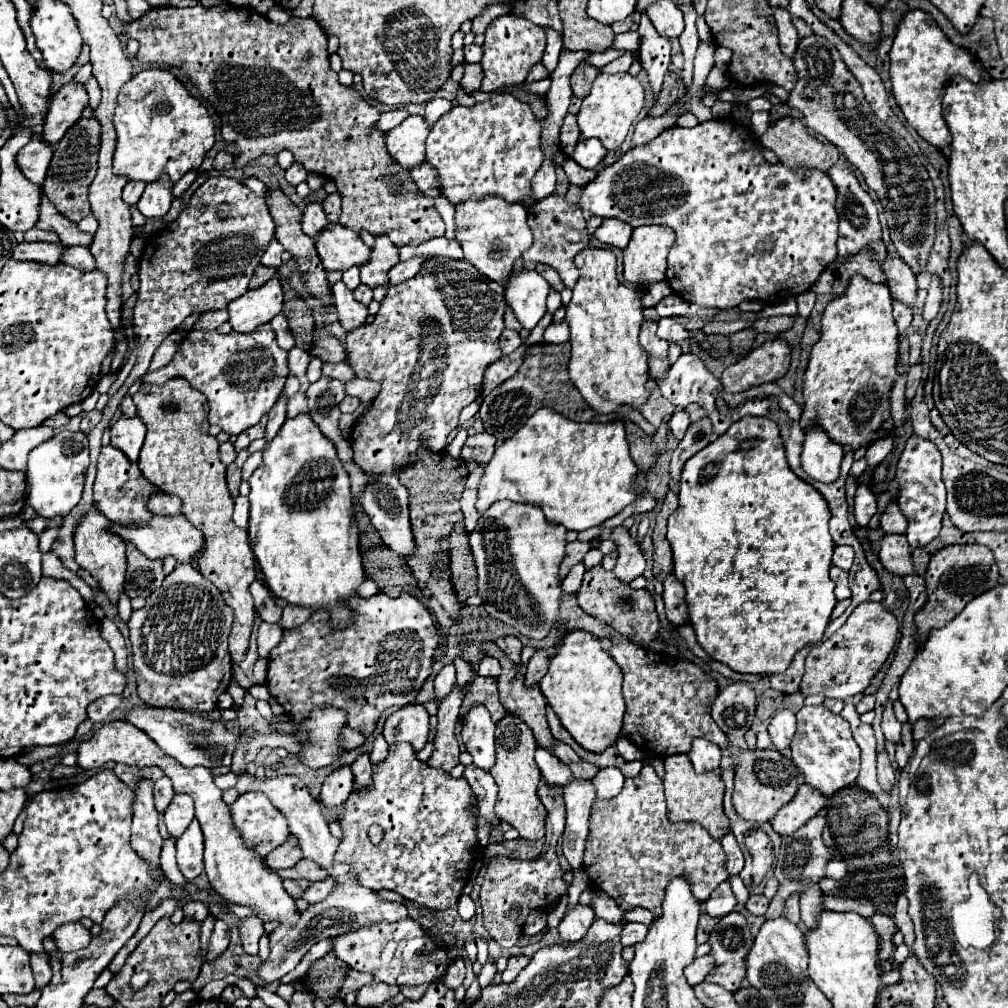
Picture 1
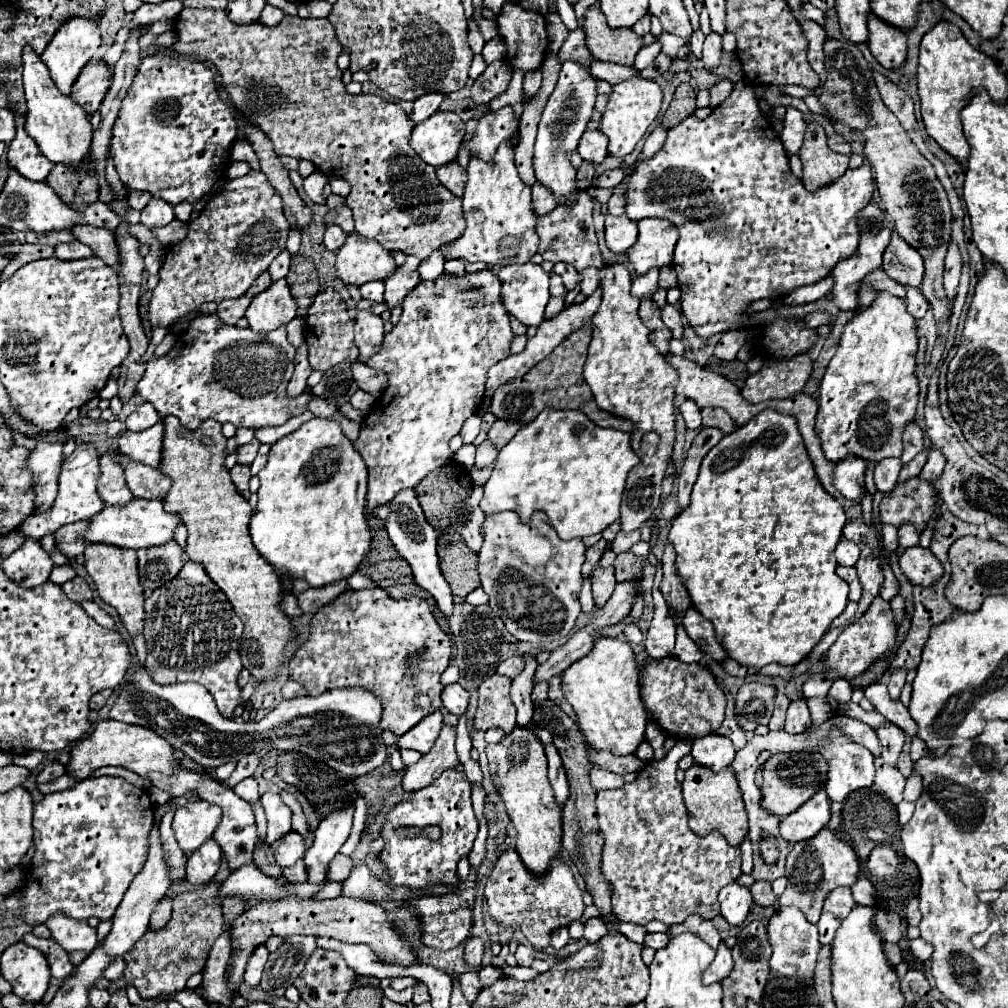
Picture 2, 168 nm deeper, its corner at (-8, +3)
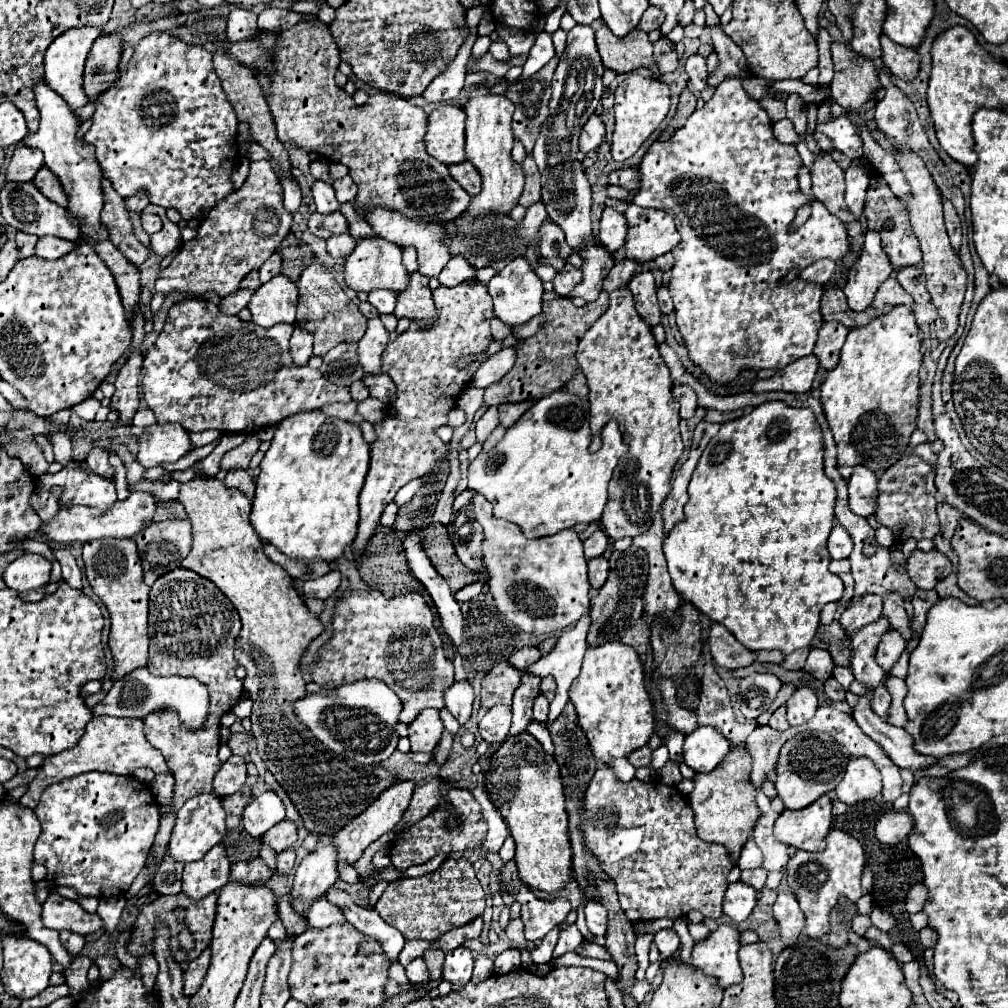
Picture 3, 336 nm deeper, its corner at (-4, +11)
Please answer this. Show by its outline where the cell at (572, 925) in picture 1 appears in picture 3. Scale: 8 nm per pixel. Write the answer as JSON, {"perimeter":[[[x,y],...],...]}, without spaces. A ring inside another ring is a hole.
{"perimeter":[[[589,900],[585,904],[585,920],[587,920],[587,928],[591,934],[595,936],[603,936],[605,930],[607,930],[607,910],[595,902],[595,900]]]}

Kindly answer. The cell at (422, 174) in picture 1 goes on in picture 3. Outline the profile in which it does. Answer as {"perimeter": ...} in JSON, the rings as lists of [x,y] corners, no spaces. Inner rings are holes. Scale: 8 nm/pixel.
{"perimeter":[[[461,162],[461,164],[449,164],[447,166],[451,178],[461,184],[461,188],[465,188],[471,196],[475,196],[481,190],[481,176],[479,172],[473,168],[471,162]]]}

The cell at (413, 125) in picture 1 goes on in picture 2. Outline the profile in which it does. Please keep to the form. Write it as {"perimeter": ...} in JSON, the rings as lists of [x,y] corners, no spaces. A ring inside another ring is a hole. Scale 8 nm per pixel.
{"perimeter":[[[435,112],[431,118],[419,122],[411,136],[411,148],[431,166],[443,166],[457,160],[457,150],[465,136],[465,122],[455,112]]]}

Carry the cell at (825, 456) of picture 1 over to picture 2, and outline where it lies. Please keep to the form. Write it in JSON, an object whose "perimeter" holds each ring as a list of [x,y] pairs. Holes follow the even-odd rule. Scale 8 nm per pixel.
{"perimeter":[[[855,456],[849,460],[843,460],[841,464],[835,464],[835,488],[849,500],[861,502],[865,494],[865,470],[867,462],[857,460]]]}

